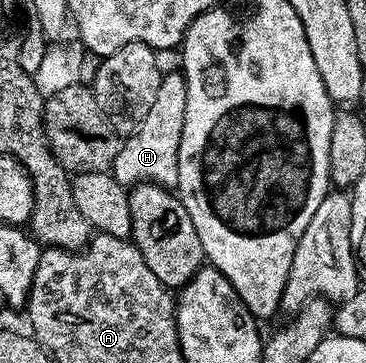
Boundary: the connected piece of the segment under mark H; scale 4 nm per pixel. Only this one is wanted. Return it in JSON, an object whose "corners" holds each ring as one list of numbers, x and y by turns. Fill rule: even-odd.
{"corners":[[164,73,161,85,157,88,157,96,149,107,149,116,145,116,138,128,122,139,111,166,110,173,114,174,121,185,130,188,141,182,152,182,168,188,178,187,177,156,181,144,181,128,185,128,186,99,187,81,182,73]]}

